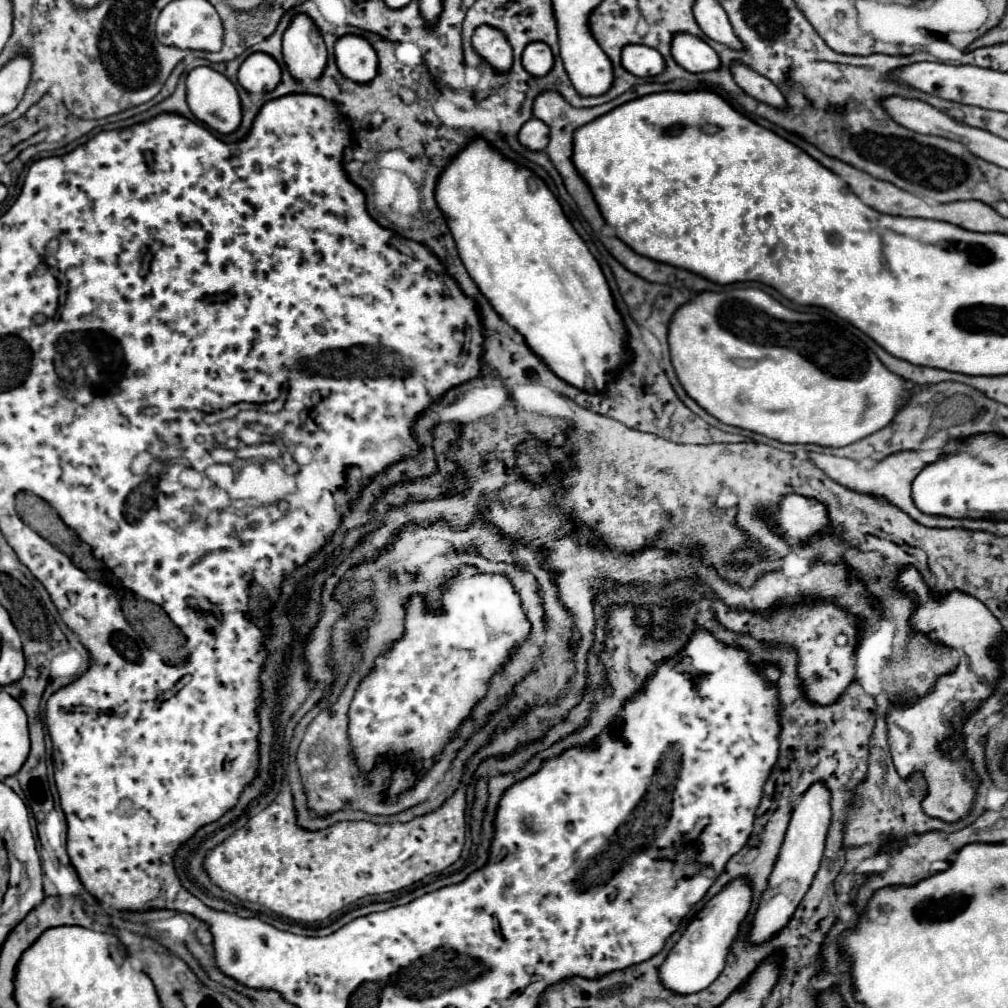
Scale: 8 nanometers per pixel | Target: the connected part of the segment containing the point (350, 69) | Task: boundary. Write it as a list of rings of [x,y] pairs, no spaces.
[[[361,36],[339,38],[335,42],[335,62],[339,72],[357,84],[367,84],[377,76],[377,54]]]

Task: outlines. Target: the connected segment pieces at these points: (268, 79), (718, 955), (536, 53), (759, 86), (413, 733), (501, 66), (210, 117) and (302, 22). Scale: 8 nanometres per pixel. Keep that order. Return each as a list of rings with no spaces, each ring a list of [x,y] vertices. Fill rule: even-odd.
[[[263,52],[251,54],[239,68],[239,84],[247,92],[271,92],[281,80],[279,64]]]
[[[743,878],[733,880],[725,890],[713,896],[705,904],[705,908],[695,916],[695,920],[685,928],[675,946],[669,950],[665,962],[659,968],[661,986],[681,996],[705,990],[721,974],[729,948],[737,938],[739,924],[747,916],[749,906],[751,906],[751,888]]]
[[[531,42],[523,52],[523,68],[531,76],[545,76],[553,68],[553,54],[551,48],[543,42]]]
[[[735,62],[735,64],[731,66],[731,72],[733,72],[735,82],[737,82],[749,96],[753,96],[755,100],[759,100],[759,102],[763,102],[763,104],[769,104],[769,106],[773,106],[773,108],[779,108],[779,110],[787,108],[787,102],[785,102],[785,96],[781,94],[781,90],[779,90],[771,80],[767,80],[765,76],[753,72],[751,68],[747,68],[747,66],[741,64],[741,62]]]
[[[463,566],[455,578],[445,580],[441,590],[441,610],[433,610],[425,596],[411,596],[407,600],[405,632],[393,646],[381,652],[369,674],[361,680],[347,712],[347,736],[355,764],[363,774],[371,772],[379,762],[391,762],[391,778],[383,802],[397,802],[397,798],[413,788],[433,762],[441,756],[445,744],[457,738],[461,722],[471,718],[473,706],[487,692],[487,682],[493,674],[503,670],[513,650],[531,634],[521,598],[513,584],[503,574],[477,572],[475,566]]]
[[[479,26],[473,32],[471,38],[473,50],[495,70],[495,72],[509,72],[513,66],[513,52],[507,42],[507,38],[491,28],[491,26]]]
[[[199,66],[195,70],[191,70],[187,74],[187,104],[189,110],[193,112],[193,116],[201,122],[205,122],[209,128],[217,130],[219,134],[231,134],[239,128],[241,124],[241,102],[239,102],[239,94],[237,88],[219,72],[207,68],[207,66]]]
[[[297,14],[283,36],[283,56],[289,74],[297,82],[319,80],[325,62],[327,50],[325,42],[307,14]]]

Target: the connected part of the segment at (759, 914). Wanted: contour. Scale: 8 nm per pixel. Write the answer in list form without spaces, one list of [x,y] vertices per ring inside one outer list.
[[[817,782],[801,796],[801,800],[797,802],[797,806],[793,810],[783,846],[779,850],[777,862],[775,862],[773,872],[767,882],[767,888],[765,888],[761,902],[751,918],[751,930],[747,934],[749,944],[753,944],[753,946],[765,944],[765,940],[773,940],[773,936],[777,936],[777,932],[781,932],[781,928],[785,928],[785,924],[789,924],[793,912],[797,910],[799,902],[803,900],[805,892],[811,886],[815,872],[819,870],[829,822],[831,822],[829,790],[825,788],[825,784]]]

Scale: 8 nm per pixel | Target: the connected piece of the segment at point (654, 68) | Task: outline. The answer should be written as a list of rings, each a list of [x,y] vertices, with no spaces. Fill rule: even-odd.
[[[629,44],[623,48],[623,66],[635,76],[647,78],[661,74],[665,70],[665,60],[655,48],[643,44]]]

